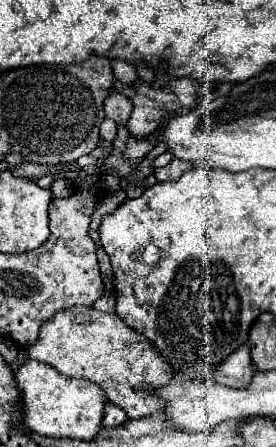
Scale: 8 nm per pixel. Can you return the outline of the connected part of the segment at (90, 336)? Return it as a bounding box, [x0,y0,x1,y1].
[26,306,172,418]

